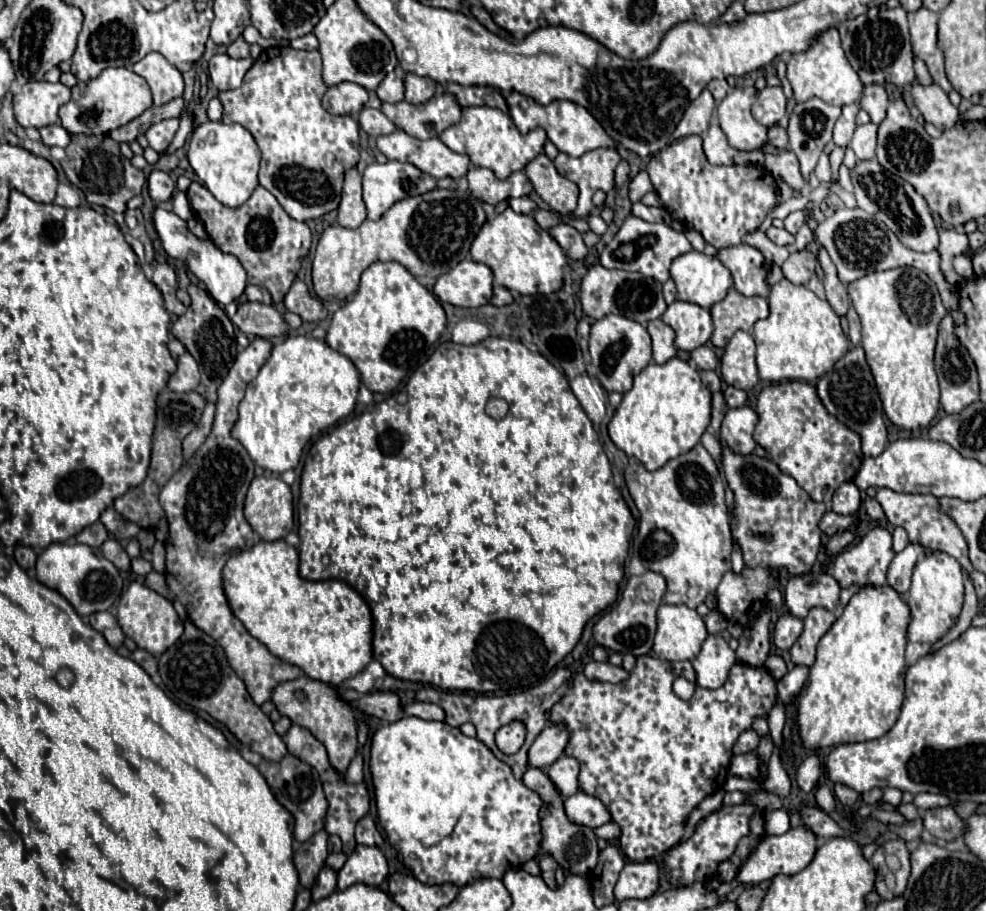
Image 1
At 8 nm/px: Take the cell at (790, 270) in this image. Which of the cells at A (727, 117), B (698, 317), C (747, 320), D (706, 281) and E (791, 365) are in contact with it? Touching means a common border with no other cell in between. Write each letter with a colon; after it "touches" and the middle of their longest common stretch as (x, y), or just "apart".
A: apart
B: apart
C: apart
D: apart
E: touches (792, 282)

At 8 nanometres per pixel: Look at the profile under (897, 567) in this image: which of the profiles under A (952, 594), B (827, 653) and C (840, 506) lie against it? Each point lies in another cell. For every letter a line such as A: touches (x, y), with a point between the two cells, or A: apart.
A: touches (913, 571)
B: touches (894, 589)
C: apart

